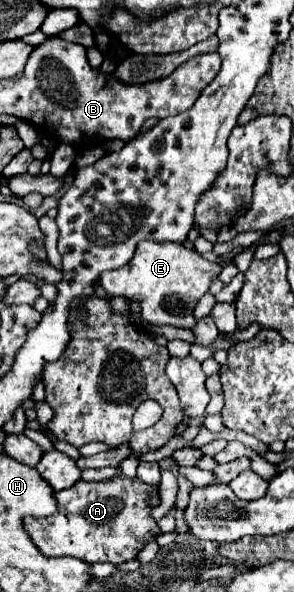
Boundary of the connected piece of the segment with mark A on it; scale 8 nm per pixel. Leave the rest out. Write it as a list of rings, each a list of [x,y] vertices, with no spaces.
[[[117,474],[105,482],[79,480],[71,488],[55,492],[55,498],[59,504],[57,514],[49,518],[25,518],[25,530],[29,532],[35,546],[45,556],[73,556],[89,564],[95,564],[91,560],[117,560],[113,564],[121,564],[121,562],[133,560],[141,552],[143,546],[147,546],[151,540],[159,536],[159,524],[155,518],[151,518],[153,506],[149,504],[149,498],[157,498],[157,496],[159,496],[157,484],[153,486],[145,484],[139,478],[131,480],[125,474]]]

